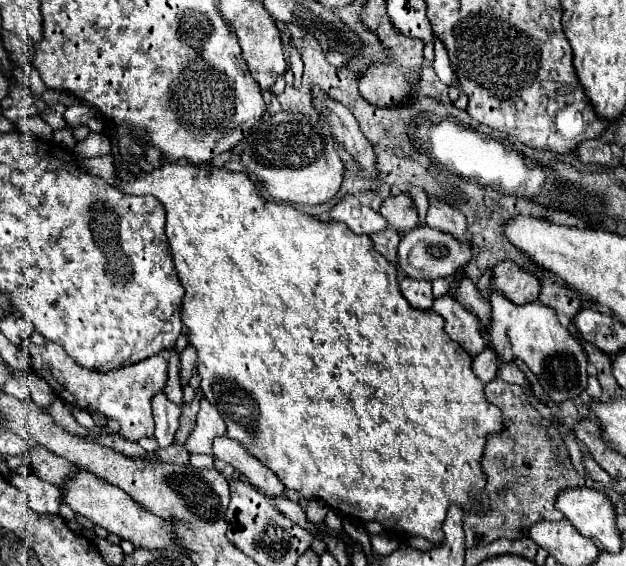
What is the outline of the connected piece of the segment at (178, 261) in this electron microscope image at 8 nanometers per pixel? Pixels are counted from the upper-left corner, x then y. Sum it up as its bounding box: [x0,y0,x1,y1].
[118,162,504,544]

